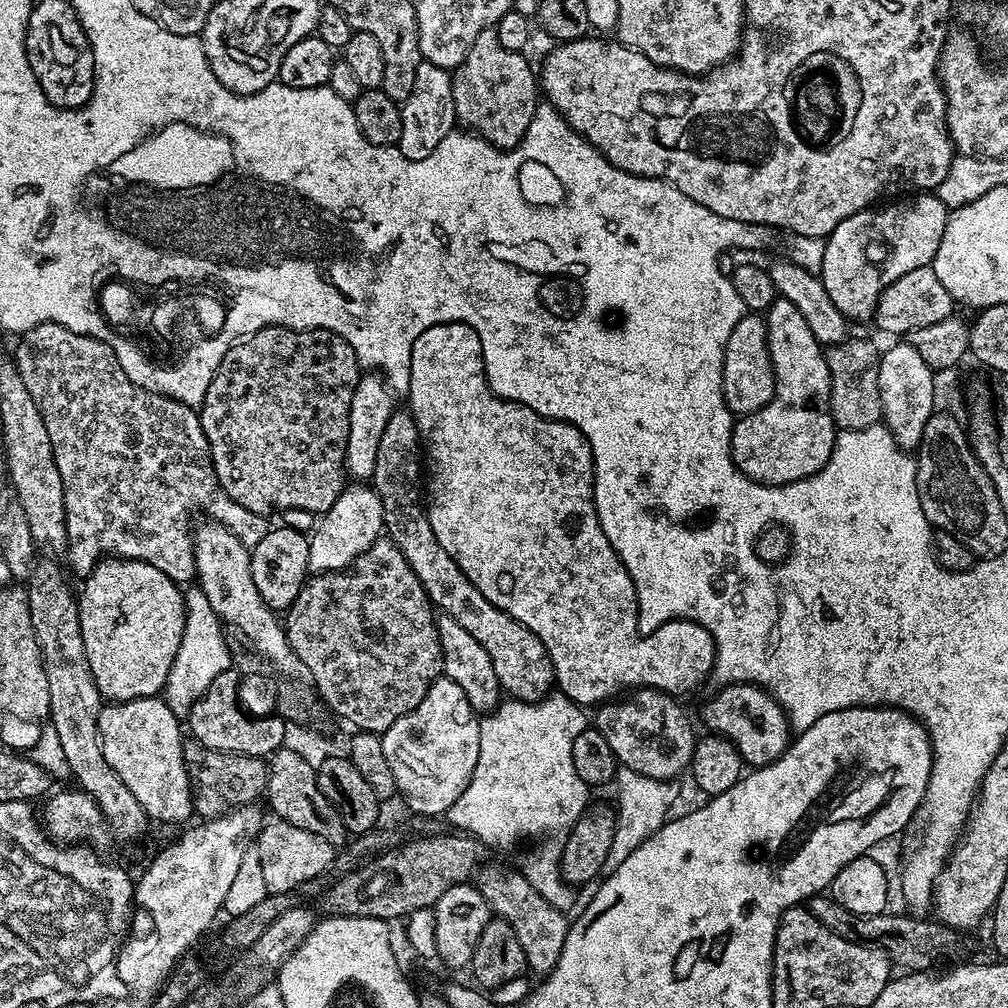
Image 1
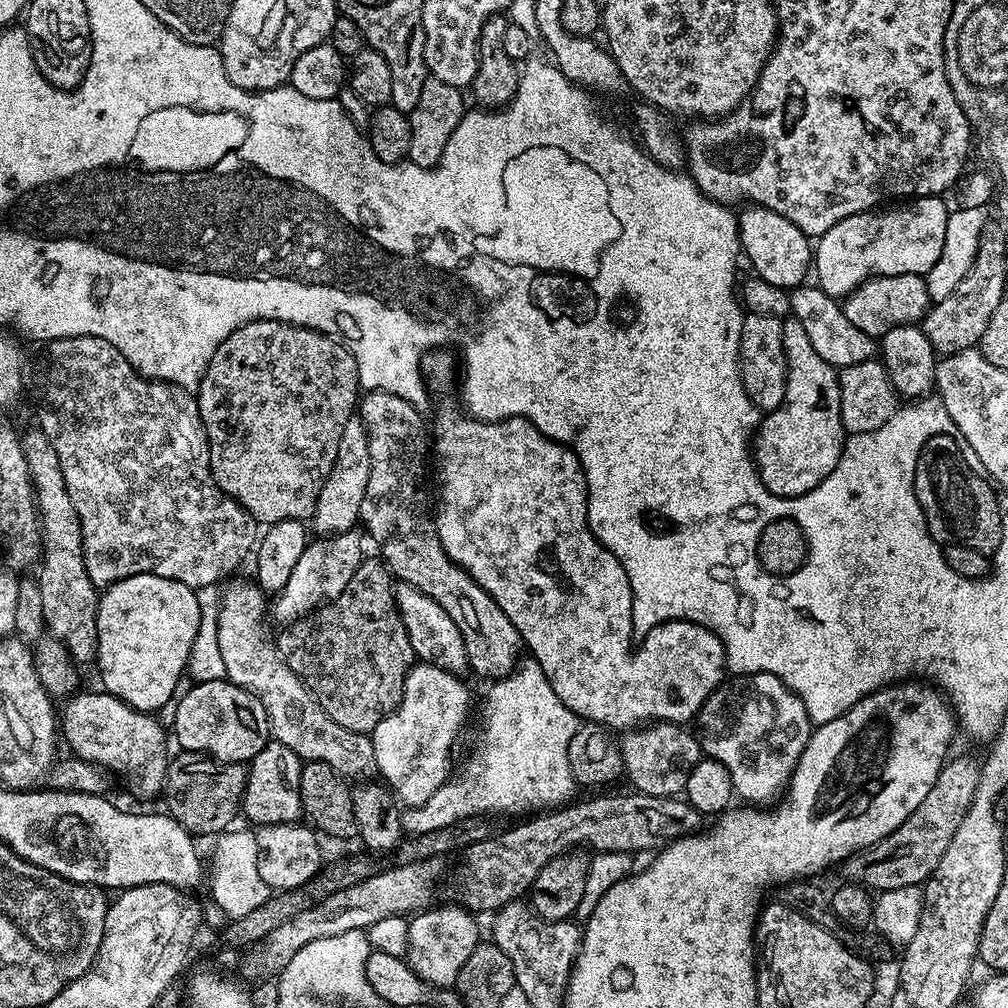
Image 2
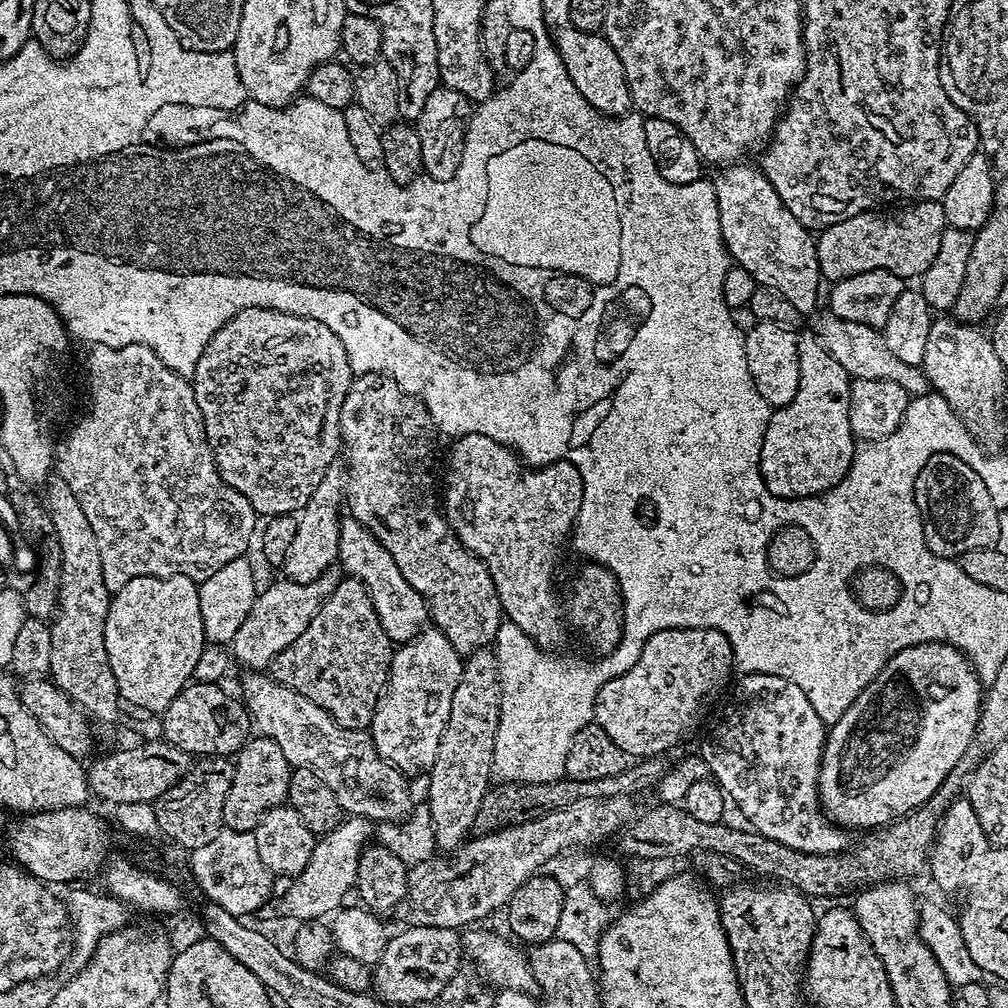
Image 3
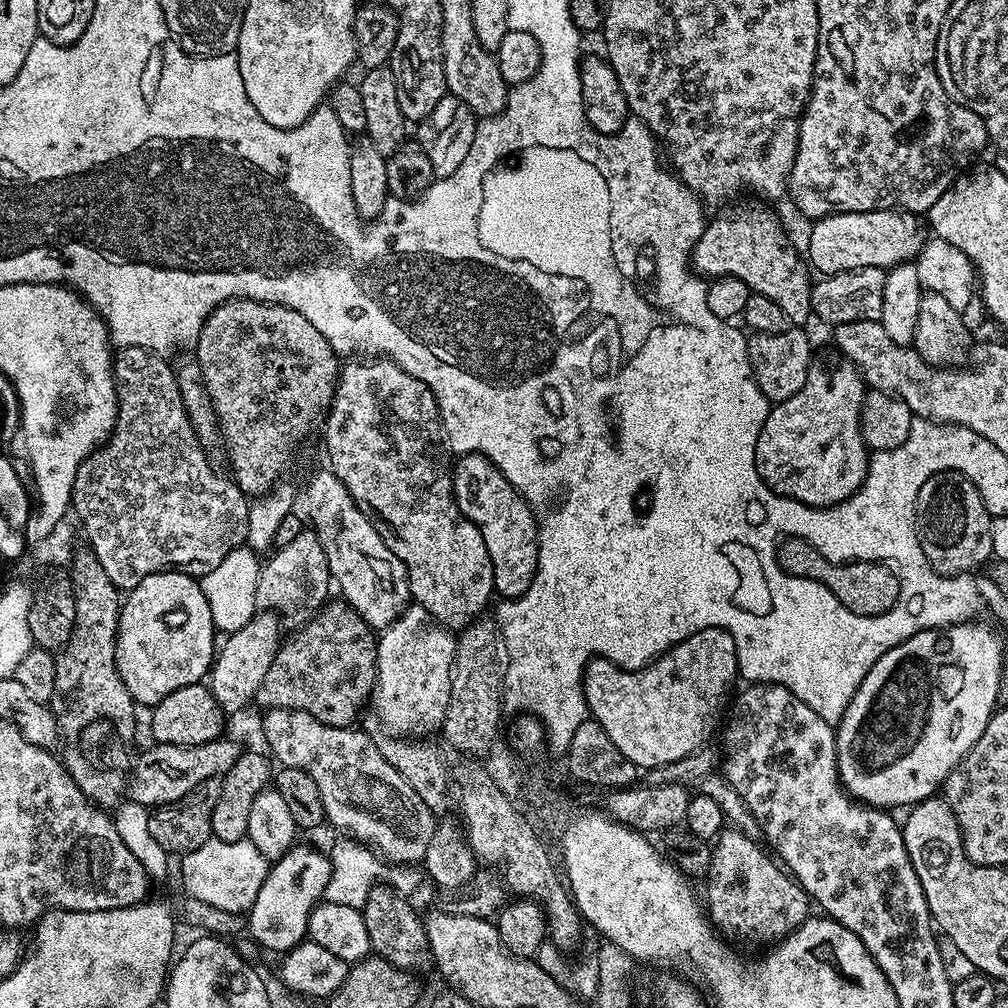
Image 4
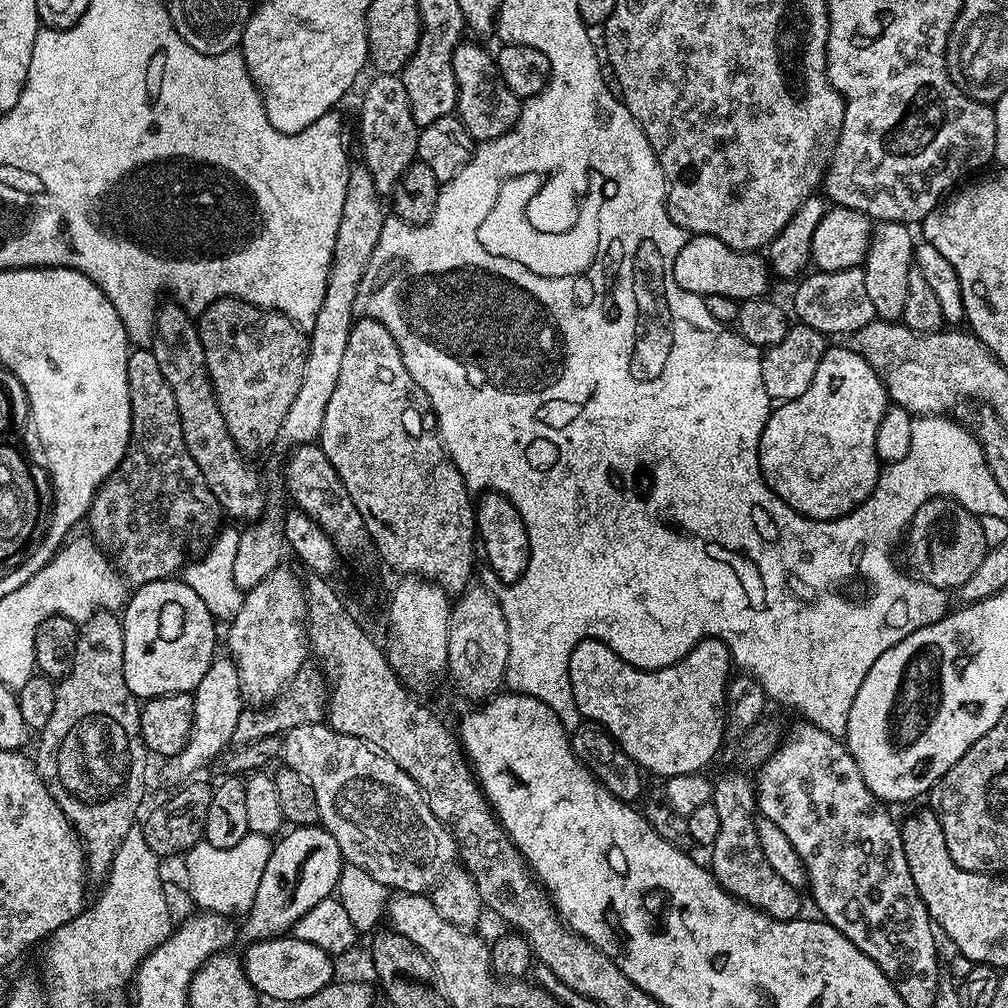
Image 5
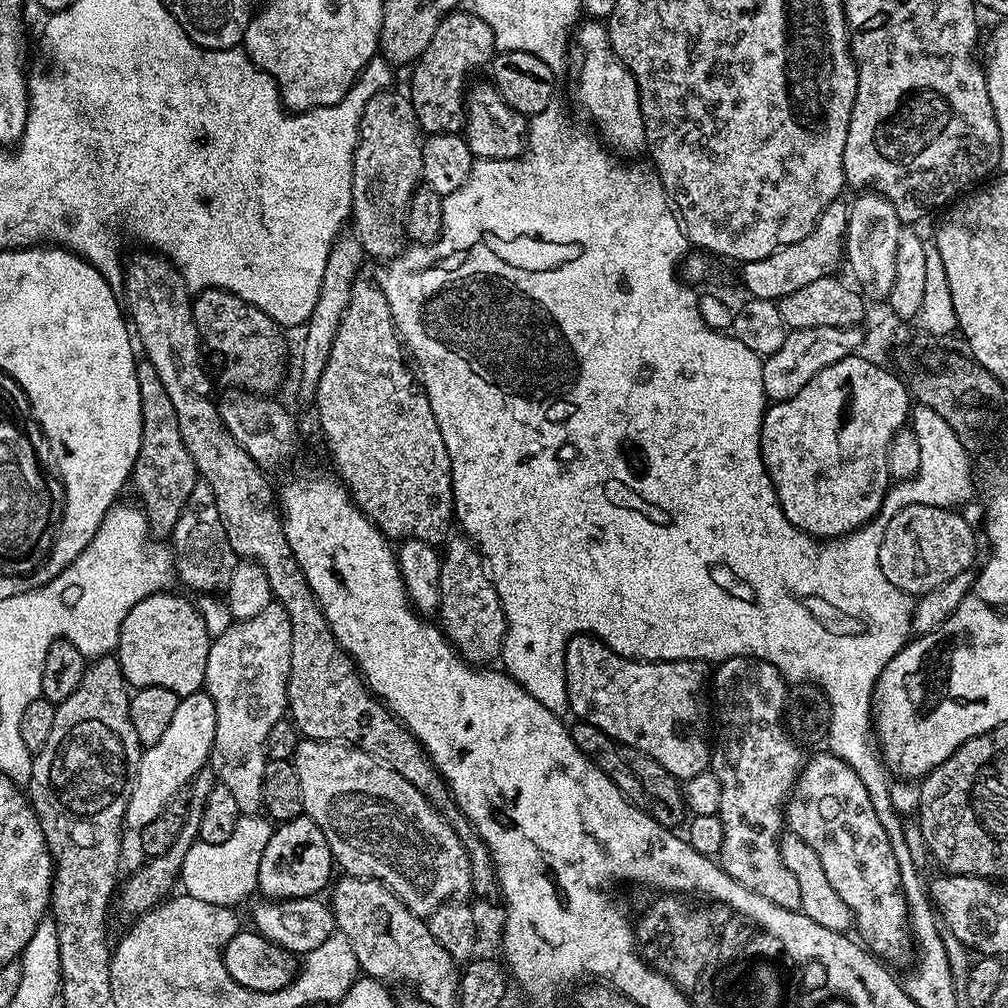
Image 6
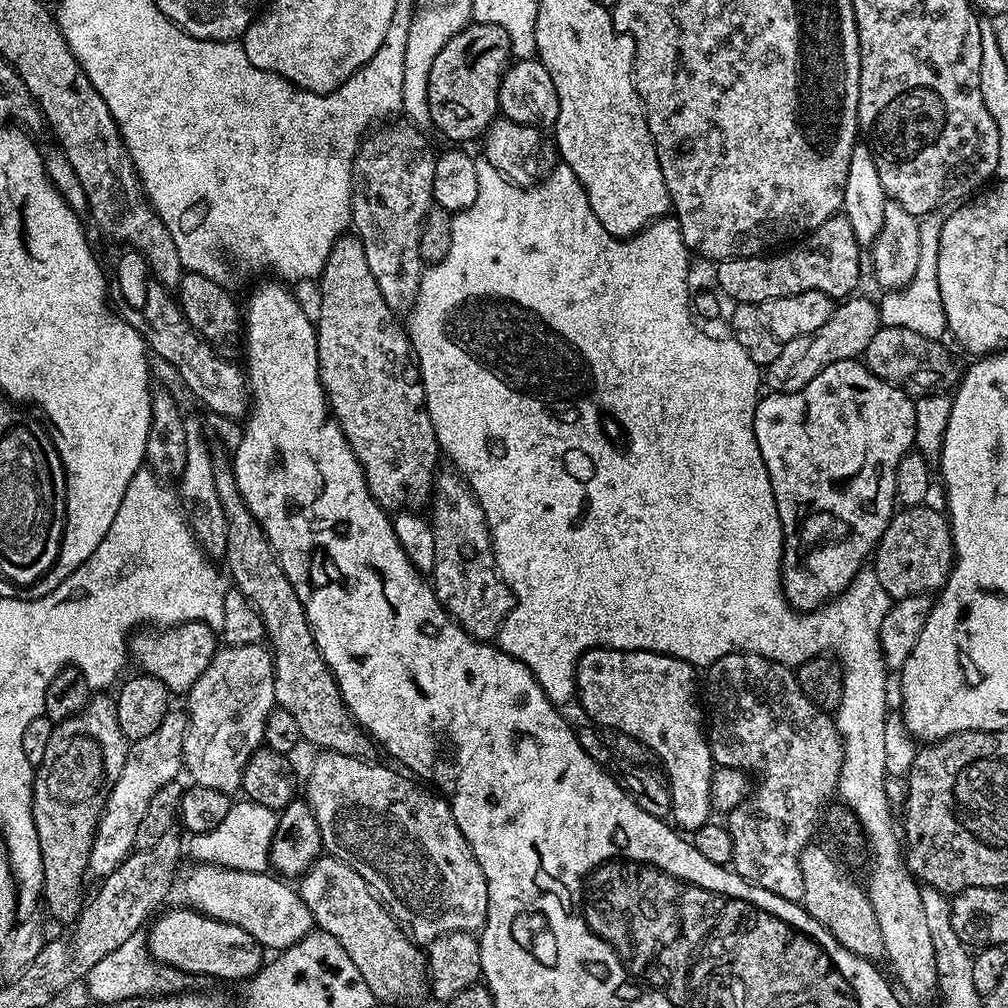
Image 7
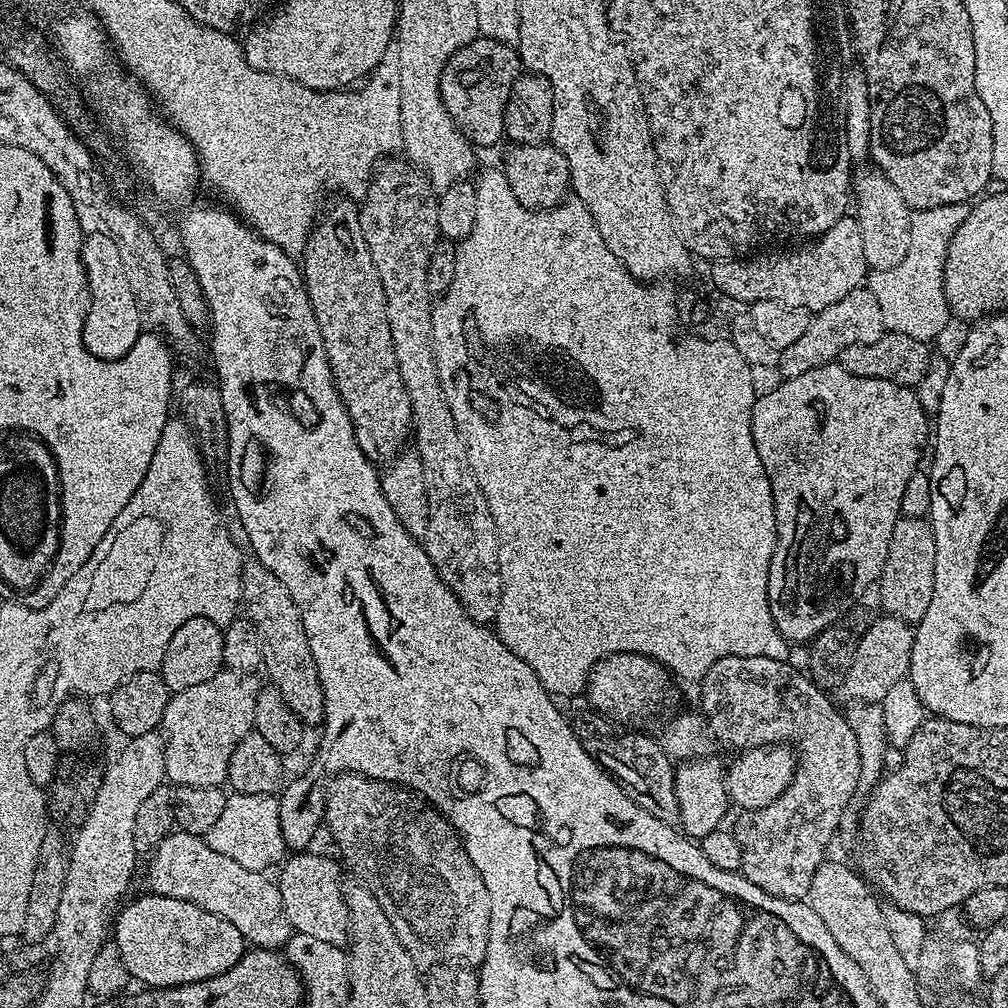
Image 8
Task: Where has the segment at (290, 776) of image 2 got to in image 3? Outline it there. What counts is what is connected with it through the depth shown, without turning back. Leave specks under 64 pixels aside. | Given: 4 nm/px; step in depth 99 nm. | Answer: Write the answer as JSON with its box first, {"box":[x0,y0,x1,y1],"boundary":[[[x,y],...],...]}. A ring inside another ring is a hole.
{"box":[222,735,292,832],"boundary":[[[253,735],[234,756],[230,794],[226,794],[226,806],[222,806],[223,827],[229,832],[253,831],[266,810],[281,807],[287,801],[292,770],[278,742]]]}

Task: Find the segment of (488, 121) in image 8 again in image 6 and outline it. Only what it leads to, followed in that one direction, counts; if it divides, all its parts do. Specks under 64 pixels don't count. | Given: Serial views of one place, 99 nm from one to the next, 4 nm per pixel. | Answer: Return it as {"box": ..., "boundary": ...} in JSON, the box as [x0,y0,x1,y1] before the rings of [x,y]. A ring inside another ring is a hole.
{"box":[410,10,497,134],"boundary":[[[453,10],[444,17],[438,30],[434,30],[434,38],[430,38],[430,46],[426,46],[426,50],[410,68],[410,99],[414,106],[414,114],[421,129],[428,134],[463,133],[466,123],[468,71],[471,68],[480,68],[484,63],[485,67],[497,51],[496,34],[490,30],[487,22],[471,11],[464,11]]]}

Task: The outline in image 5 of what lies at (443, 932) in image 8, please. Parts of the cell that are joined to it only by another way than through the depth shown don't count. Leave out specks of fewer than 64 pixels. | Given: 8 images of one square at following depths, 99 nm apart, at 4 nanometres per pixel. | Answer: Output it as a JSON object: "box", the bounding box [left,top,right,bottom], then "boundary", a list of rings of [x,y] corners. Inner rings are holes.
{"box":[282,722,458,894],"boundary":[[[321,722],[319,724],[303,724],[297,728],[292,728],[289,732],[283,733],[282,760],[287,767],[294,769],[308,783],[310,790],[314,790],[314,798],[318,798],[320,824],[334,838],[334,842],[338,842],[340,855],[344,857],[349,865],[361,867],[362,870],[368,871],[370,875],[377,879],[378,882],[384,884],[389,890],[399,890],[404,894],[427,893],[429,890],[435,888],[438,881],[444,877],[444,873],[453,867],[452,859],[455,861],[458,856],[455,838],[444,827],[441,820],[432,813],[427,800],[420,793],[418,785],[389,756],[383,756],[381,752],[376,751],[375,748],[371,748],[363,740],[336,732],[334,729],[329,728],[327,723]]]}

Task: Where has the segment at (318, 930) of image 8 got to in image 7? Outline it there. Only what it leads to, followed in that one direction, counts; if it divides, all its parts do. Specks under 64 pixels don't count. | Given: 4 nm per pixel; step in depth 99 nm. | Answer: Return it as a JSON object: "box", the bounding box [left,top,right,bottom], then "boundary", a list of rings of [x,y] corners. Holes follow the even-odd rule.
{"box":[298,855,426,1000],"boundary":[[[321,855],[298,880],[302,902],[312,915],[313,925],[330,934],[350,954],[354,966],[362,970],[366,986],[380,1000],[416,1000],[426,992],[426,956],[421,945],[397,924],[371,888],[346,862],[336,856]]]}

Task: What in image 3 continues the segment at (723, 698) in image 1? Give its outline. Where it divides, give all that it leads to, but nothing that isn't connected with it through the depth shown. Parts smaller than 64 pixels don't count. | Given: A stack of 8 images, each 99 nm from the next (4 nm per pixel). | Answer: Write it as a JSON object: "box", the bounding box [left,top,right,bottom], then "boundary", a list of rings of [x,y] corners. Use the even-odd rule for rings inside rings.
{"box":[698,672,849,856],"boundary":[[[749,672],[739,679],[731,685],[716,725],[698,749],[711,779],[736,803],[751,831],[806,854],[830,856],[845,851],[849,833],[829,822],[820,806],[818,774],[826,739],[822,718],[806,694],[786,678]]]}

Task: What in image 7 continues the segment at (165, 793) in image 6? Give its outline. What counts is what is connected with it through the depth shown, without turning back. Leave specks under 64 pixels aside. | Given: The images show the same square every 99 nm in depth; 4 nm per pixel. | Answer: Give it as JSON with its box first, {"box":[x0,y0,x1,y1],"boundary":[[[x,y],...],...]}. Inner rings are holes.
{"box":[88,710,187,878],"boundary":[[[169,710],[166,718],[162,718],[162,726],[158,726],[154,734],[146,734],[146,738],[131,741],[128,757],[122,766],[122,774],[118,774],[118,782],[114,782],[114,790],[108,795],[104,812],[100,815],[100,825],[96,828],[92,853],[88,859],[88,872],[91,875],[96,875],[96,878],[108,876],[136,848],[138,822],[142,822],[148,803],[154,798],[154,794],[158,794],[158,790],[162,790],[162,786],[166,786],[181,775],[184,763],[184,734],[187,730],[187,715],[183,711]]]}

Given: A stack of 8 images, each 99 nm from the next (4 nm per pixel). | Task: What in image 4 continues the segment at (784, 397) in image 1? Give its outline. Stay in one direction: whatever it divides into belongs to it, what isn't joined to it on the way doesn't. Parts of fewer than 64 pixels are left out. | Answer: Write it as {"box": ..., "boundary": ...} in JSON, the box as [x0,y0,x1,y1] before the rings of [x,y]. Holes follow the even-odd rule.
{"box":[756,351,870,508],"boundary":[[[831,351],[824,360],[813,359],[806,386],[794,398],[779,401],[769,411],[756,443],[756,469],[765,486],[777,496],[789,496],[811,508],[841,504],[868,477],[870,449],[860,429],[864,377],[839,351]]]}

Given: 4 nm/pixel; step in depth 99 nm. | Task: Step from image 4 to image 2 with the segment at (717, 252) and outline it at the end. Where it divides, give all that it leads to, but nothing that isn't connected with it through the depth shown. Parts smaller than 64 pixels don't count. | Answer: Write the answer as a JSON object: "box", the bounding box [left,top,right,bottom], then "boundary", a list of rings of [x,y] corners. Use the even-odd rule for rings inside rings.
{"box":[737,205,814,290],"boundary":[[[749,205],[742,211],[744,212],[737,217],[741,249],[745,257],[748,256],[755,275],[774,286],[789,290],[805,283],[806,274],[808,272],[809,275],[814,260],[811,239],[794,222],[769,208]]]}

